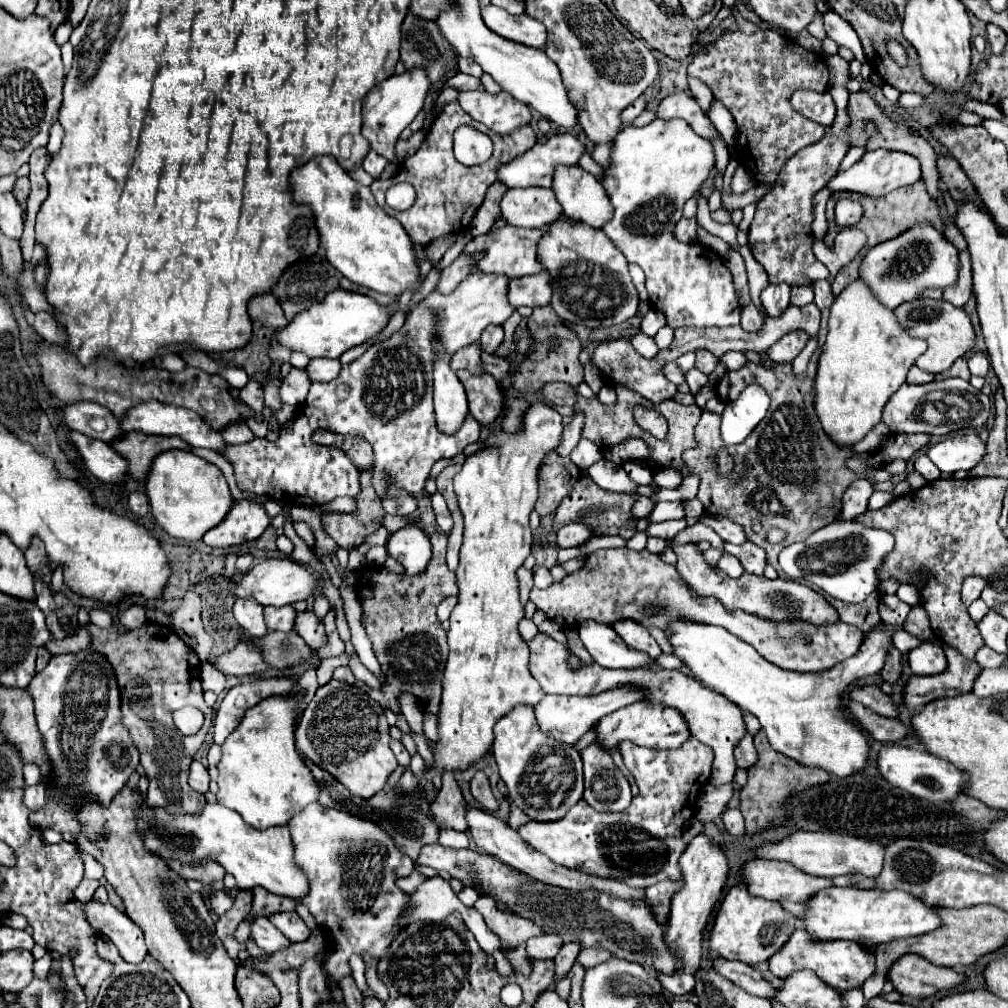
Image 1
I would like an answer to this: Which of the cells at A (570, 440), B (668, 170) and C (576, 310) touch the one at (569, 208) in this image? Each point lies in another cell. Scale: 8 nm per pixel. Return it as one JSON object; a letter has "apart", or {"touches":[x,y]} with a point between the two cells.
{"A":"apart","B":{"touches":[610,202]},"C":{"touches":[582,222]}}

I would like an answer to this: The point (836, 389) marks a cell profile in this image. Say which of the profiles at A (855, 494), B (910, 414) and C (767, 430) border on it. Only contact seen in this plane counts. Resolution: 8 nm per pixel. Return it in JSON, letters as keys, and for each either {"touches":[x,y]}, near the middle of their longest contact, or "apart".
{"A":"apart","B":{"touches":[889,398]},"C":{"touches":[814,381]}}

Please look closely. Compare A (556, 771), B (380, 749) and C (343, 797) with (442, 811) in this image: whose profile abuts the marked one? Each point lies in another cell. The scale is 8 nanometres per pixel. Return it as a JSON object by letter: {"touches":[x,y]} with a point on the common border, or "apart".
{"A":"apart","B":"apart","C":{"touches":[432,817]}}

